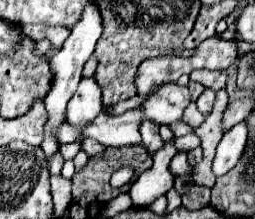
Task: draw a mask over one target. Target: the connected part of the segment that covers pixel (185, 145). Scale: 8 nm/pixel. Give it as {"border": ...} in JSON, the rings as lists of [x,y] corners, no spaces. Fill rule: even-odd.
{"border":[[[191,133],[191,135],[185,135],[185,137],[179,137],[179,139],[173,139],[175,141],[175,147],[177,151],[191,151],[195,147],[201,145],[201,139],[197,133]]]}

